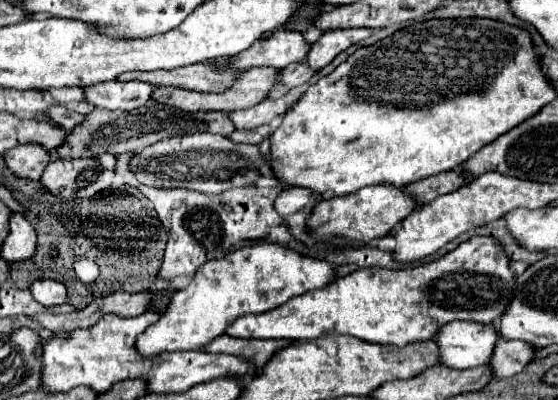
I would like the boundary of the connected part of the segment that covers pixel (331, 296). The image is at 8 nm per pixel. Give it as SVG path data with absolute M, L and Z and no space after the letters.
M472 237L460 243L454 251L446 253L440 259L434 259L424 265L406 267L406 269L380 269L366 267L352 271L344 277L334 279L322 289L308 291L298 295L284 305L256 315L238 317L228 329L226 335L236 339L316 339L324 335L352 335L368 343L396 345L404 347L414 341L428 341L444 323L450 321L474 321L474 323L494 323L508 307L508 299L514 291L514 275L510 271L510 259L498 245L494 237Z

